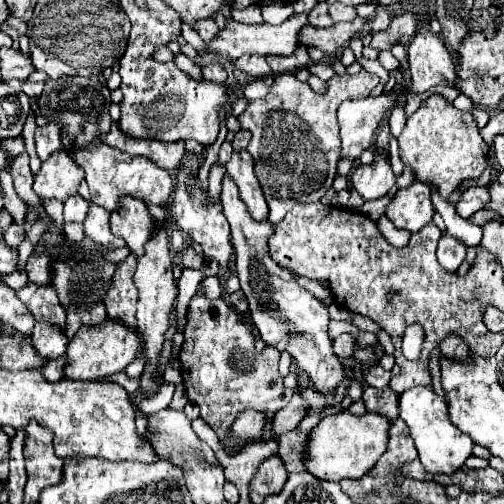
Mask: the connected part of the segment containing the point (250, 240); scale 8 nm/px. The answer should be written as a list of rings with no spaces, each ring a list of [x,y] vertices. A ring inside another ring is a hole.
[[[228,174],[222,180],[222,206],[224,216],[230,222],[232,234],[230,242],[236,254],[236,274],[240,278],[240,288],[246,294],[250,304],[250,316],[254,328],[260,332],[262,340],[268,346],[278,348],[280,352],[288,350],[294,356],[294,362],[302,372],[310,376],[316,392],[332,396],[334,390],[344,380],[346,372],[332,352],[332,340],[328,338],[328,308],[322,306],[308,290],[300,288],[294,274],[282,266],[278,266],[268,252],[268,236],[272,234],[272,224],[256,222],[246,210],[244,202],[240,202],[236,184]]]

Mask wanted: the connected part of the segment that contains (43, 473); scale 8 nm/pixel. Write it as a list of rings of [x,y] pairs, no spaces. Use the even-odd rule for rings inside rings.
[[[30,420],[28,426],[24,428],[24,432],[26,432],[24,456],[26,456],[26,470],[28,470],[24,500],[38,502],[38,496],[46,486],[62,482],[64,460],[56,458],[56,454],[54,454],[52,430]]]

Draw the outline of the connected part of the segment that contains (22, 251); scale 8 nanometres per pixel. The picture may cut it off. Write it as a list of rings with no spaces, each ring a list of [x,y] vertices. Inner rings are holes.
[[[24,238],[24,240],[22,240],[22,244],[18,246],[19,252],[19,261],[17,264],[18,271],[25,271],[25,265],[27,263],[29,256],[32,253],[32,250],[34,250],[34,244],[32,244],[32,242],[28,240],[28,238]]]

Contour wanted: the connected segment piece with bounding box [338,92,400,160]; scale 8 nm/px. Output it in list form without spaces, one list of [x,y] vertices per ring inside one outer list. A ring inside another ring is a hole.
[[[382,92],[376,98],[368,96],[364,100],[344,102],[338,108],[342,156],[358,160],[366,148],[372,148],[378,128],[396,106],[400,106],[400,98],[392,92]]]

